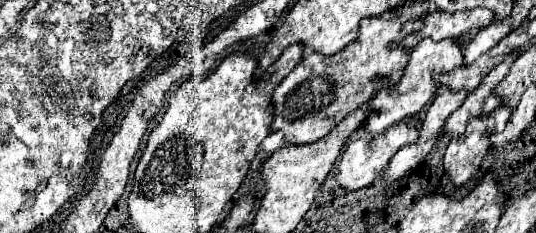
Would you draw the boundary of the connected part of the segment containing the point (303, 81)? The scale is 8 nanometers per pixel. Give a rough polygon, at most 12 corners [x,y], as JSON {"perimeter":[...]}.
{"perimeter":[[413,20],[361,22],[275,88],[273,130],[311,144],[401,80]]}

